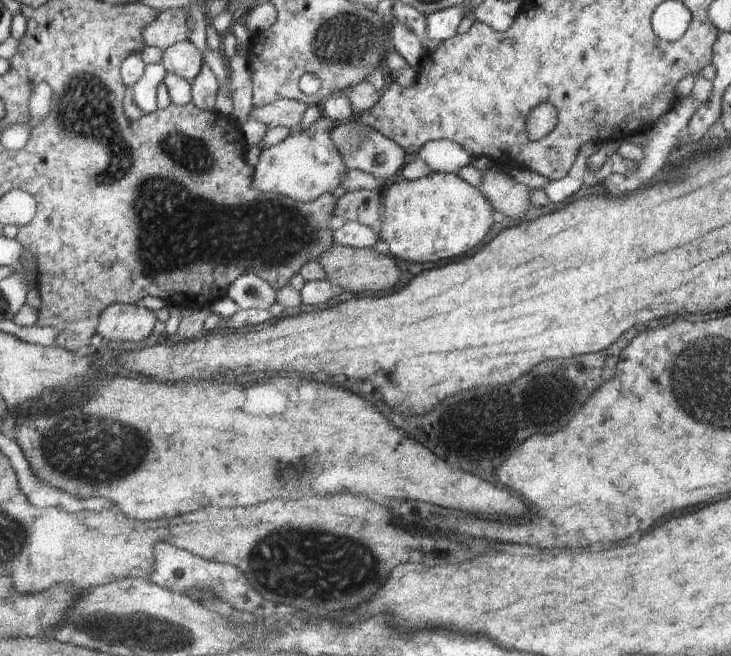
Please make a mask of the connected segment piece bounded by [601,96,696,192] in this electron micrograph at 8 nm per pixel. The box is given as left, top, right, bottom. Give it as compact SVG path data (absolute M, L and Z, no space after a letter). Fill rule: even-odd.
M691 97L679 98L673 107L671 107L664 115L661 115L652 125L651 130L647 132L648 143L643 147L643 158L639 161L637 170L629 176L629 178L623 178L617 173L611 173L606 176L607 180L601 180L605 184L611 184L611 188L615 188L617 192L629 192L629 190L635 190L639 188L641 184L645 184L651 176L655 176L661 166L665 164L667 160L667 154L671 150L671 146L677 142L677 134L687 126L689 119L693 116L695 112L696 104Z

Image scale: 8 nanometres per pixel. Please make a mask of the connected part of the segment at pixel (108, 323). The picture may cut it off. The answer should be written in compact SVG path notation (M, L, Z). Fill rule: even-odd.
M114 303L101 315L97 333L115 342L141 342L154 334L156 326L153 310L140 304Z

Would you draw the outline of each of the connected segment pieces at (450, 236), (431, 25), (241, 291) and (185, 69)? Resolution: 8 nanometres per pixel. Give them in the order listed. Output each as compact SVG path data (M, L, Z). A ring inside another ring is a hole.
M432 173L425 178L407 180L398 178L383 190L384 223L380 232L381 240L389 246L390 252L411 262L441 262L469 254L475 246L485 242L493 228L493 203L469 182L455 173Z
M451 6L440 12L427 15L427 37L446 42L458 35L457 30L465 17L463 6Z
M255 274L240 276L229 286L227 297L234 300L243 310L270 310L277 302L276 290Z
M191 40L171 46L164 51L163 64L168 73L174 73L193 83L203 70L203 54Z

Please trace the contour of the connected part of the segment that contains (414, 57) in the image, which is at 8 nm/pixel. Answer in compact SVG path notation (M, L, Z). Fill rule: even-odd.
M397 19L389 24L391 26L390 45L410 66L419 68L426 53L426 49L423 49L421 44L422 40L411 32L411 28L407 28Z

